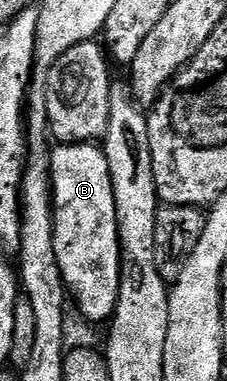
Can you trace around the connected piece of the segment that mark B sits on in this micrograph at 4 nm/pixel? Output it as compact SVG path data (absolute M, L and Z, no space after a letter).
M93 142L54 147L49 169L53 175L55 258L59 258L68 295L77 299L77 308L87 319L112 321L121 286L121 239L105 149Z

